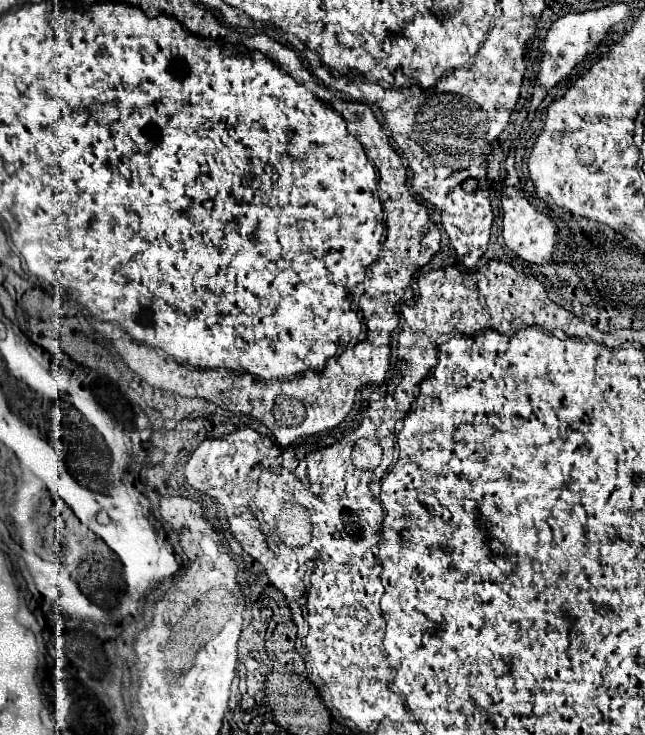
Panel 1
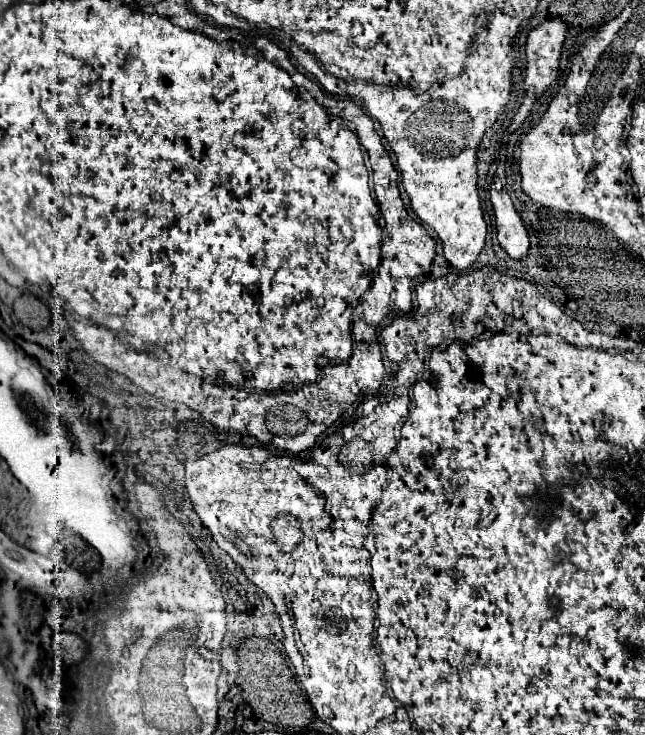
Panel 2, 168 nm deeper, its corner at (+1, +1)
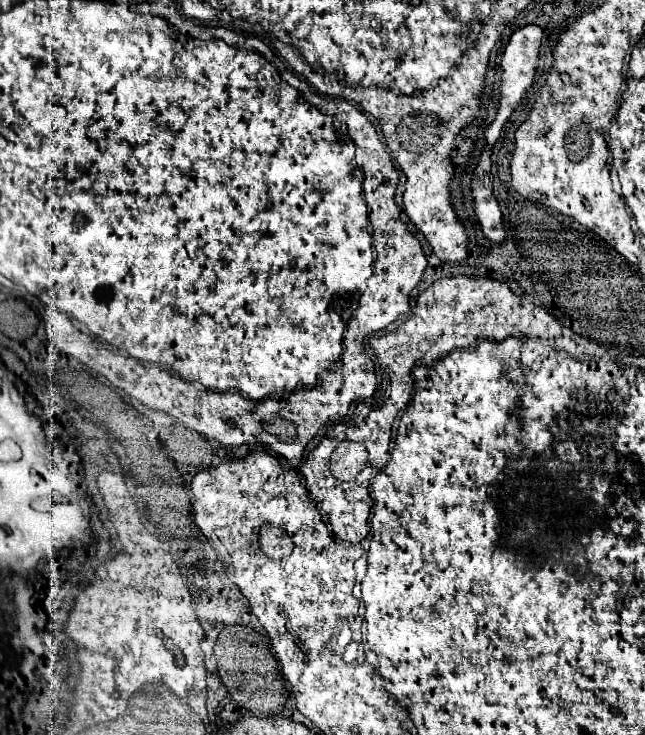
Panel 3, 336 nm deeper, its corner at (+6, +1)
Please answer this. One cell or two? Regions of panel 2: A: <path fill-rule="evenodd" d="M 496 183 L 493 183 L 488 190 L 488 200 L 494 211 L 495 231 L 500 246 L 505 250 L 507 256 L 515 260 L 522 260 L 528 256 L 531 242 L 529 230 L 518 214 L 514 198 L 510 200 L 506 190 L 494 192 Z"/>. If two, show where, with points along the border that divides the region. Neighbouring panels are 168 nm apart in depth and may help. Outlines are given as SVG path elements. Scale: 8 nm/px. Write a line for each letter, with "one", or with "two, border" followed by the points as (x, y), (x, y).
A: one

